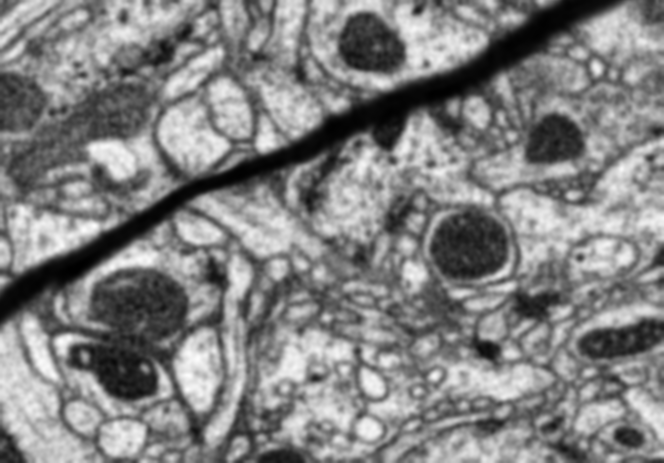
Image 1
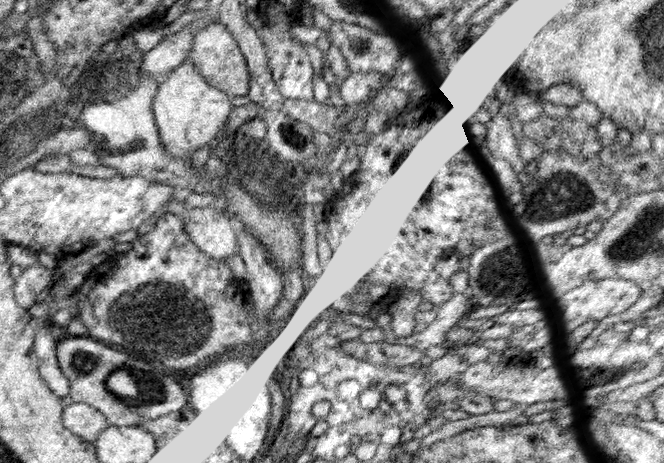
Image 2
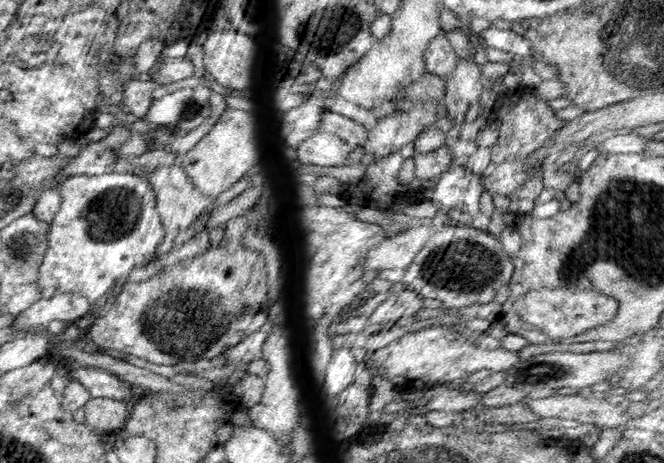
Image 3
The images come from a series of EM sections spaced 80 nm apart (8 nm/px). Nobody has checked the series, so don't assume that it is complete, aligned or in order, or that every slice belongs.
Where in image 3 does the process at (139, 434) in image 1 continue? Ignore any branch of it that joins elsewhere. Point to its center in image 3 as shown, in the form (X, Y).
(137, 455)

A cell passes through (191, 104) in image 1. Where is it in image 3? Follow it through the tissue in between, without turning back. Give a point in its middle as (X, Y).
(221, 158)

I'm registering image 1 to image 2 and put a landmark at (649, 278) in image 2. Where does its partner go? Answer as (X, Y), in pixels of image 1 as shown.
(644, 240)

